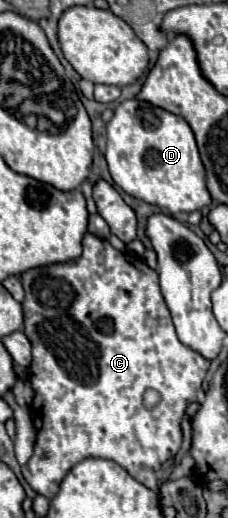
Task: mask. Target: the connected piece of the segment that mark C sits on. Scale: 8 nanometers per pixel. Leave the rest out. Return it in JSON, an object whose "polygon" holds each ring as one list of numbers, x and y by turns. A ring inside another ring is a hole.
{"polygon":[[90,233,84,237,82,247,82,257,74,263,30,269,20,277,26,291,22,303,24,333,32,343,30,383,36,391,34,403,30,405,36,445,34,455,22,467,22,475,36,493,52,499,64,475,78,461,102,457,116,461,136,481,158,491,162,463,172,459,182,447,180,419,186,401,196,399,210,361,178,339,154,269,138,255,120,253,106,239],[146,389,160,393,160,401,152,409,142,403]]}

